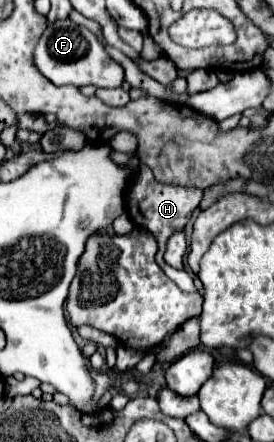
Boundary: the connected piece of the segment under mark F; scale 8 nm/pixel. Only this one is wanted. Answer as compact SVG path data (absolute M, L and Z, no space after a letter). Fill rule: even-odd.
M70 19L56 21L46 27L34 51L34 61L44 77L56 85L94 85L94 87L120 87L124 83L124 69L104 51L98 37Z

